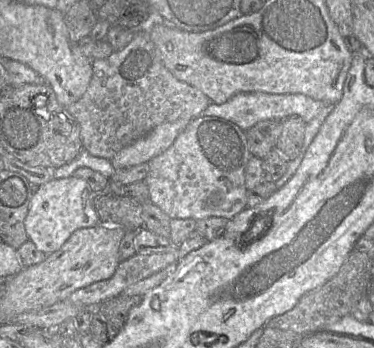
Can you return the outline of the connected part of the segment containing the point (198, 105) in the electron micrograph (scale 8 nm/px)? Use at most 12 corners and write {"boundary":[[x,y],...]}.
{"boundary":[[147,30],[92,60],[65,107],[82,149],[112,159],[211,104],[163,64]]}

